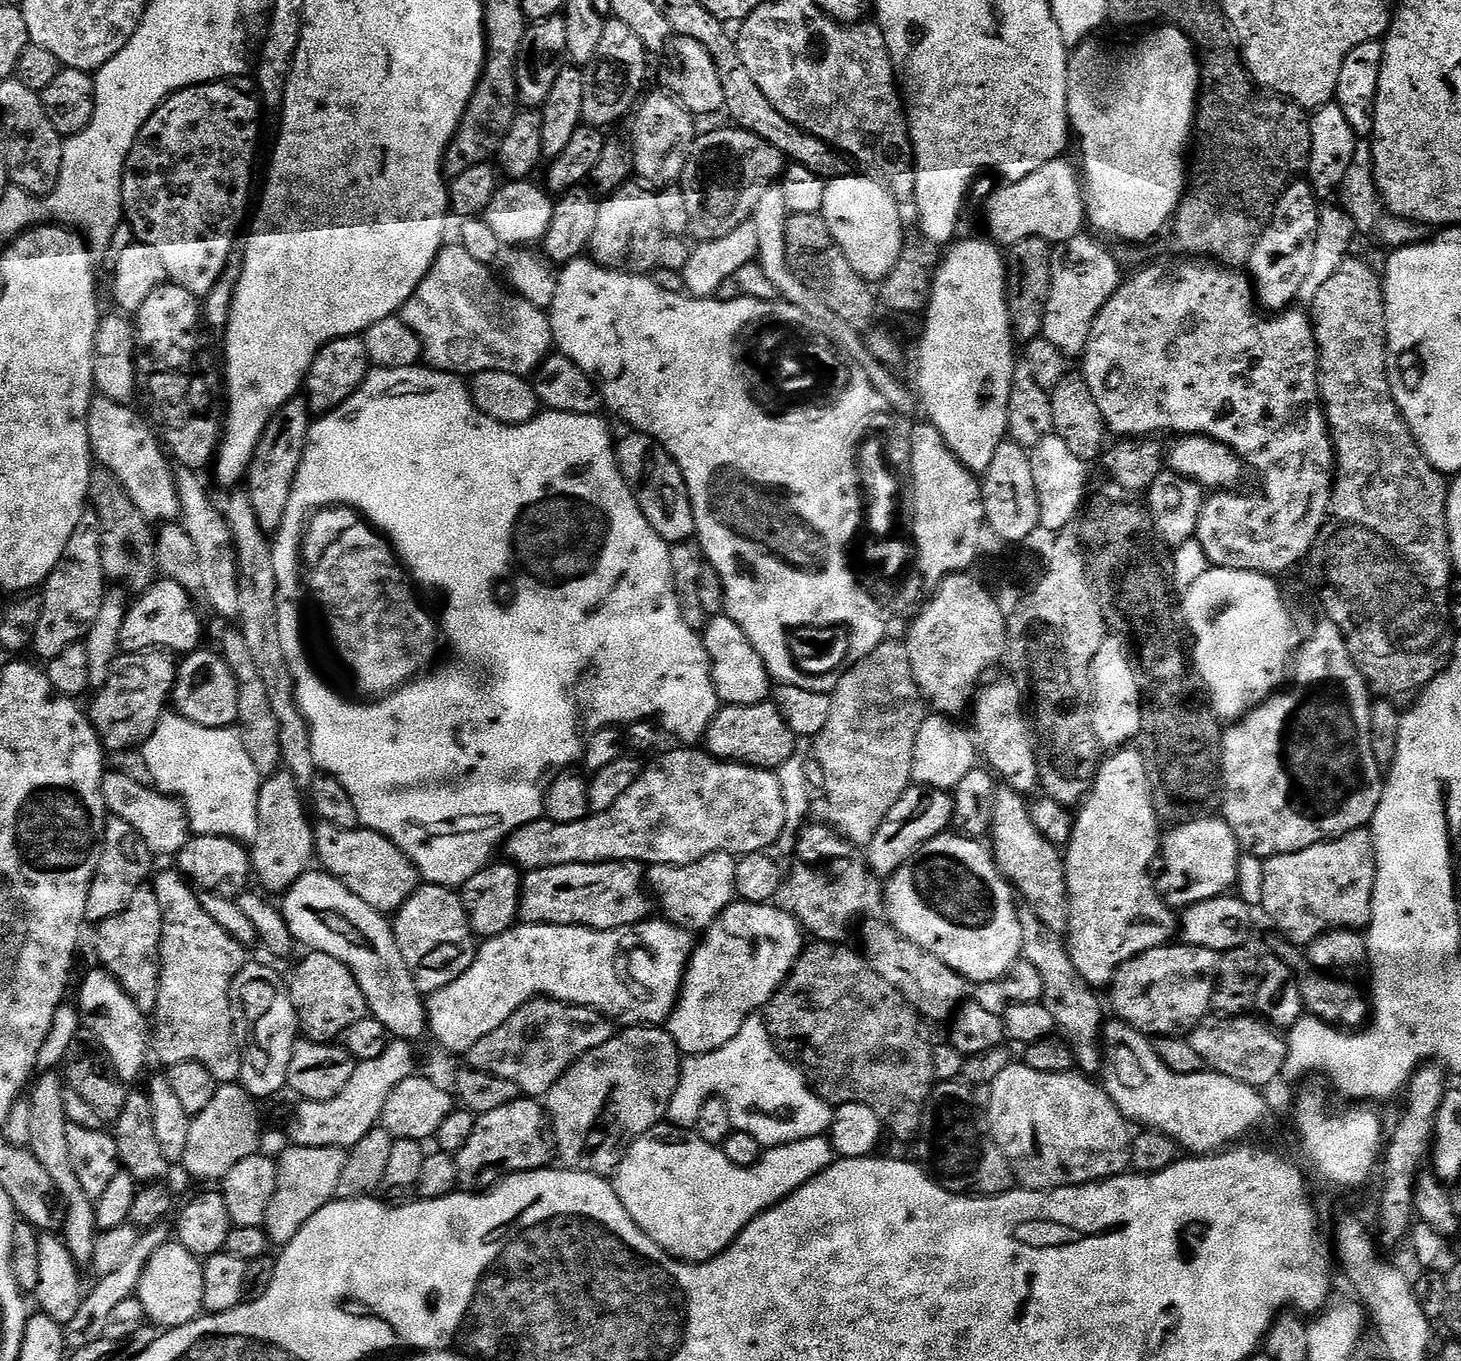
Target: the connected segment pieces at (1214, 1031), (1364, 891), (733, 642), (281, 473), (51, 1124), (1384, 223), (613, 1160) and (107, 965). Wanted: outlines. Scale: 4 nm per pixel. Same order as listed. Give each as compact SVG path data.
M1212 1014L1191 1029L1186 1039L1190 1046L1194 1046L1198 1058L1202 1058L1205 1069L1226 1074L1226 1078L1234 1078L1234 1082L1246 1082L1246 1086L1264 1090L1267 1089L1267 1084L1283 1077L1288 1054L1285 1033L1273 1028L1259 1015L1245 1014L1225 1018L1220 1014Z
M1359 828L1325 844L1301 852L1272 856L1263 861L1262 912L1276 923L1279 935L1289 944L1307 946L1311 940L1335 928L1367 929L1372 923L1372 895L1376 885L1376 847L1368 828Z
M726 614L711 617L704 626L702 639L708 661L712 664L712 681L721 705L754 706L769 699L774 681L768 675L768 667L762 662L758 650L754 650L750 638L746 638L738 622Z
M298 395L286 402L286 406L279 408L274 418L270 418L254 450L254 458L246 477L246 491L254 505L258 526L262 526L265 534L275 534L280 529L282 518L286 514L286 502L290 502L290 490L294 490L294 478L298 474L298 466L302 466L313 423L314 413L311 406L303 395Z
M48 1070L35 1077L26 1096L30 1102L30 1142L27 1147L34 1154L34 1158L42 1162L42 1167L50 1174L54 1186L64 1195L64 1204L68 1208L62 1233L64 1244L77 1264L88 1266L94 1258L95 1240L98 1235L96 1206L93 1197L88 1196L86 1190L82 1190L78 1174L74 1174L74 1162L70 1158L69 1123L66 1118L66 1106L62 1103L65 1087L66 1081L59 1071Z
M1362 138L1356 143L1354 158L1350 162L1348 172L1344 176L1338 189L1339 207L1347 211L1354 222L1357 231L1361 234L1374 234L1386 248L1395 250L1406 245L1423 244L1431 240L1434 230L1431 225L1421 221L1402 219L1387 212L1380 192L1377 190L1376 179L1373 176L1372 144L1369 139Z
M624 1026L610 1042L602 1042L598 1050L582 1054L546 1097L548 1116L552 1119L556 1135L556 1155L565 1169L585 1172L595 1176L611 1177L630 1150L630 1146L642 1134L657 1127L667 1117L668 1107L674 1098L674 1090L680 1085L682 1054L664 1026Z
M145 886L130 898L130 906L114 918L106 918L95 929L96 952L100 955L99 963L119 982L134 998L138 1010L145 1014L156 1011L158 986L160 985L160 943L164 911L158 906L158 894L155 887Z

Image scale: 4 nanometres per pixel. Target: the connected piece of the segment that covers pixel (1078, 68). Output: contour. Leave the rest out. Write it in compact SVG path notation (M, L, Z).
M1156 26L1151 29L1149 36L1144 36L1129 52L1120 57L1108 56L1108 52L1100 44L1081 42L1071 49L1068 57L1068 122L1071 131L1080 139L1080 164L1082 169L1082 191L1086 197L1086 220L1100 232L1113 236L1116 240L1129 240L1132 244L1144 244L1152 240L1160 231L1169 227L1170 221L1176 214L1176 208L1184 199L1186 191L1186 160L1184 164L1184 147L1189 147L1190 137L1194 132L1194 121L1198 107L1200 90L1200 62L1194 51L1192 40L1186 33L1177 28Z

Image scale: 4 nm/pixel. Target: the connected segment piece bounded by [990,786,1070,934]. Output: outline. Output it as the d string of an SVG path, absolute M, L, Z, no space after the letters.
M1007 786L1001 787L996 794L991 840L990 851L996 866L1018 893L1019 899L1050 930L1067 933L1070 926L1070 898L1061 849L1042 838L1038 826L1034 826L1032 821L1029 801Z

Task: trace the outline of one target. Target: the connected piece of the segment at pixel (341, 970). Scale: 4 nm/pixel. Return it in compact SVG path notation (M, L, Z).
M309 951L307 955L308 957L297 966L292 980L290 976L288 993L294 1002L296 1023L303 1039L313 1040L319 1044L330 1044L339 1041L340 1035L349 1026L354 1026L354 1022L362 1022L362 1018L369 1015L367 1000L363 997L362 988L355 980L354 974L342 962L322 952Z

